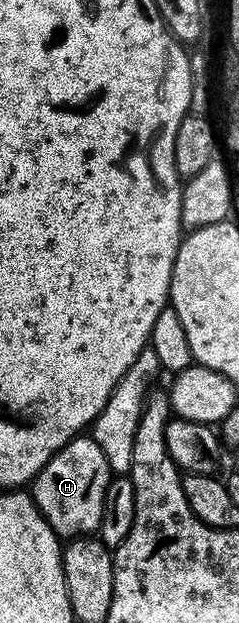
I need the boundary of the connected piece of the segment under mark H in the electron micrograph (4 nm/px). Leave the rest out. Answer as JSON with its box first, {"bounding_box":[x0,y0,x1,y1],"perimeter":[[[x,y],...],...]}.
{"bounding_box":[32,434,112,538],"perimeter":[[[79,434],[54,453],[32,481],[34,505],[60,538],[86,538],[97,533],[104,510],[104,494],[112,479],[104,450],[93,435]]]}

